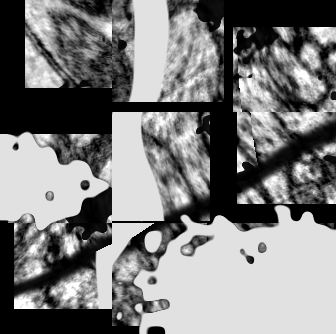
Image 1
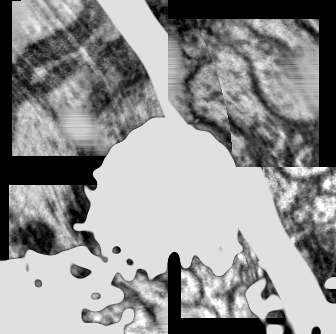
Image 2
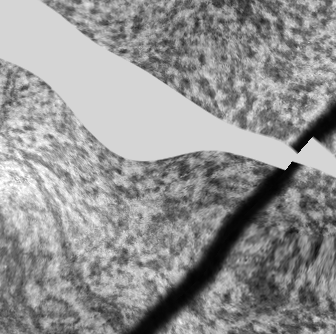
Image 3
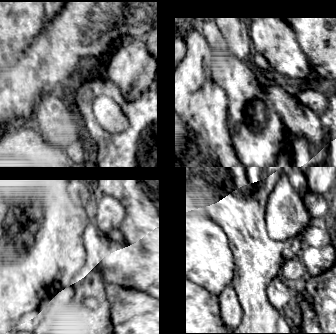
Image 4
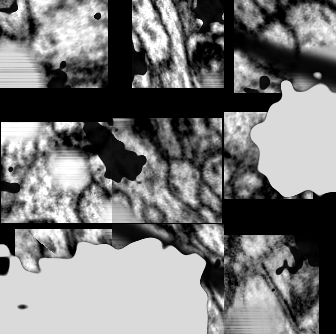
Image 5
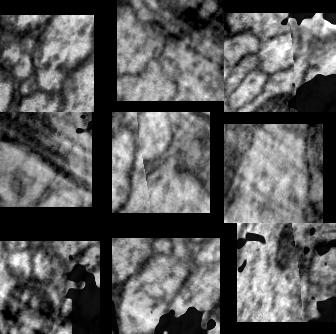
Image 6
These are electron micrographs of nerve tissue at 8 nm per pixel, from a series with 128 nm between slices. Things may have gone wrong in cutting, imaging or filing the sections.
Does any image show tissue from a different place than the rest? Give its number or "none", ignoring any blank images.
3

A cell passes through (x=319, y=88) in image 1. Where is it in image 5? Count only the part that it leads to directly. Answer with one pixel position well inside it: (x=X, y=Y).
(x=218, y=238)

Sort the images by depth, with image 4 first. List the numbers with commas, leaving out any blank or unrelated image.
4, 2, 6, 5, 1

